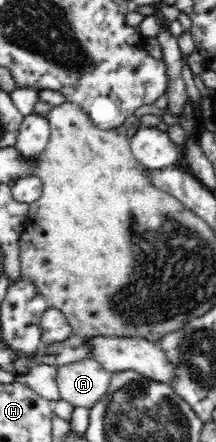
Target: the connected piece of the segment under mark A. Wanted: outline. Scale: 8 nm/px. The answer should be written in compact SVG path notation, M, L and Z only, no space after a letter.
M83 360L57 368L60 399L73 407L91 409L107 395L113 372L97 360Z

